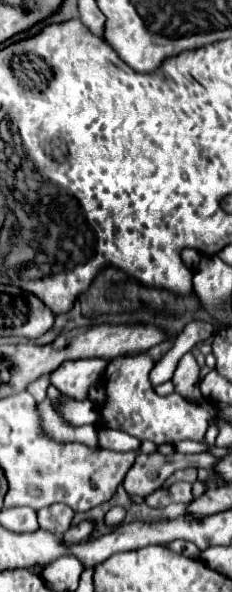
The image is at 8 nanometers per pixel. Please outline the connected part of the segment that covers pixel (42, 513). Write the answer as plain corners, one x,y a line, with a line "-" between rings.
54,503
54,505
38,511
40,529
56,533
56,535
62,535
70,527
72,517
74,517
74,511
68,505
62,505
62,503

